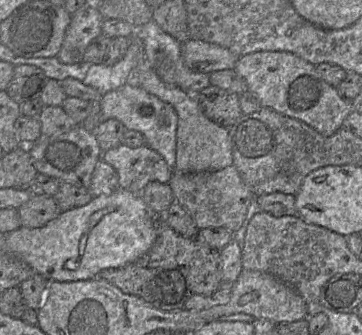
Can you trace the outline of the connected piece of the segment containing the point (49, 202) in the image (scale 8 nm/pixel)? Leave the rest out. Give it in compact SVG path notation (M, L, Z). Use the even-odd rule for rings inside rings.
M32 195L17 209L21 227L37 228L46 225L60 213L53 196Z

